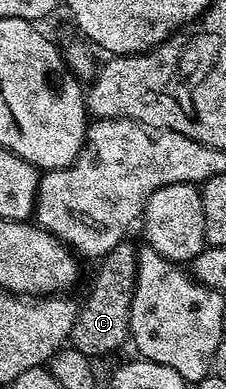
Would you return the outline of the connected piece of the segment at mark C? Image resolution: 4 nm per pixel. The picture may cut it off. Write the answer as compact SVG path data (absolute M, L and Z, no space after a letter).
M126 238L121 240L116 246L100 257L97 268L97 277L93 280L93 290L89 298L78 307L75 326L71 330L68 343L75 350L79 350L83 355L90 358L97 356L109 356L112 352L120 350L130 339L129 323L131 322L131 298L135 298L135 282L137 281L137 253L138 245L132 244L132 239Z

